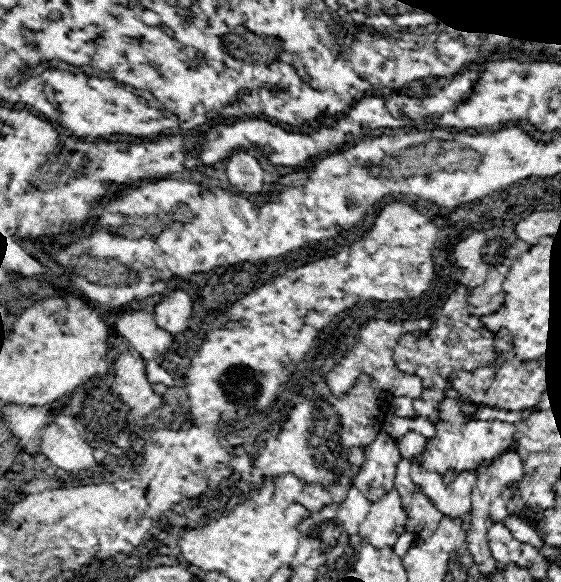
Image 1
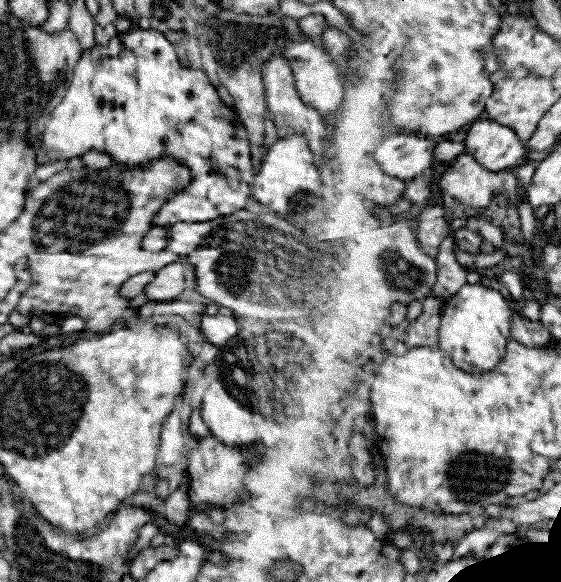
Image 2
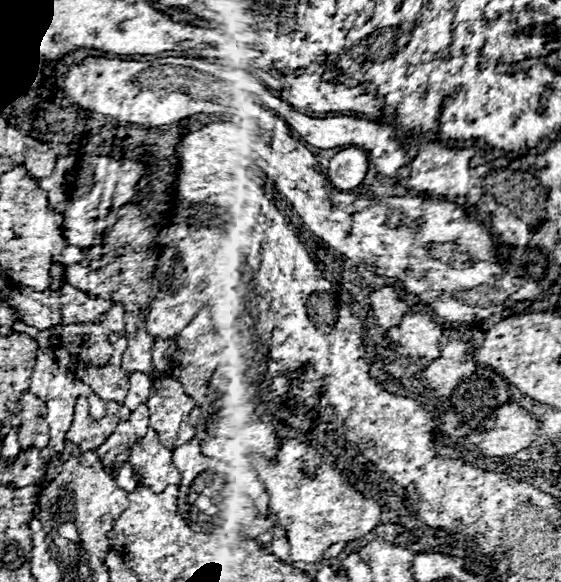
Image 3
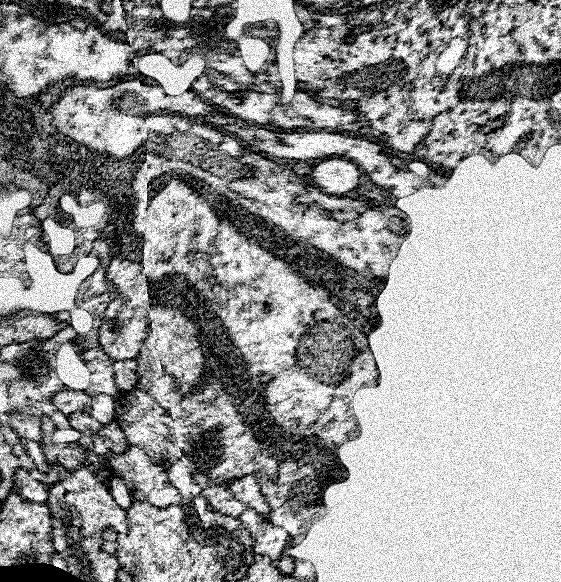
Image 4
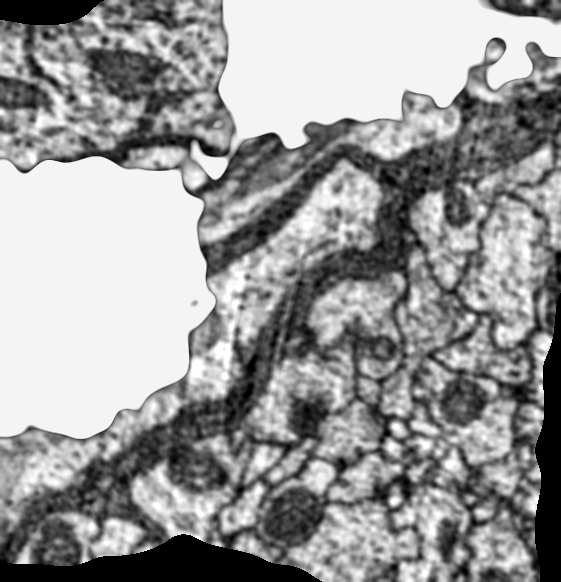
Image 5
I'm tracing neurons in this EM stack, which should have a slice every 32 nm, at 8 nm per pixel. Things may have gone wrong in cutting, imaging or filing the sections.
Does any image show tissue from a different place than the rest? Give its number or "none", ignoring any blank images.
2

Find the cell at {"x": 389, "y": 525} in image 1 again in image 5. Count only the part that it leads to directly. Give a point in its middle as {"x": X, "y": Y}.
{"x": 366, "y": 480}

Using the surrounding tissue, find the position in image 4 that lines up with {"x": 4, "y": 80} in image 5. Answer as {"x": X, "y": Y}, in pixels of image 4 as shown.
{"x": 490, "y": 70}

